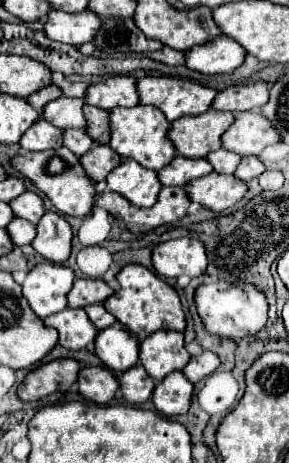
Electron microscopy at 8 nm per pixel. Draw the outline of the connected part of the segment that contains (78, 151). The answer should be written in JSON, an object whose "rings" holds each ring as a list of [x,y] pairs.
{"rings":[[[63,130],[63,146],[67,146],[75,156],[83,156],[93,142],[85,130]]]}

